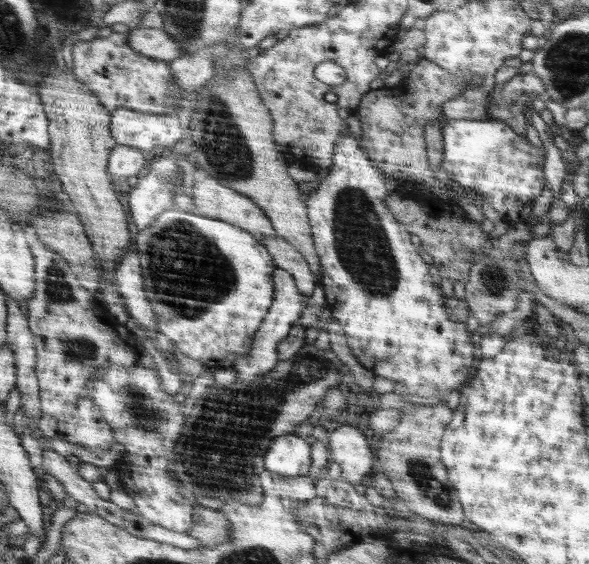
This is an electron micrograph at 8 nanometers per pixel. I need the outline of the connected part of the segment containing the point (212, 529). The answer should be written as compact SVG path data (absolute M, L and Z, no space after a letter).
M197 504L197 513L201 520L187 531L187 535L196 536L207 547L213 547L227 542L230 538L231 523L220 510L207 509Z

